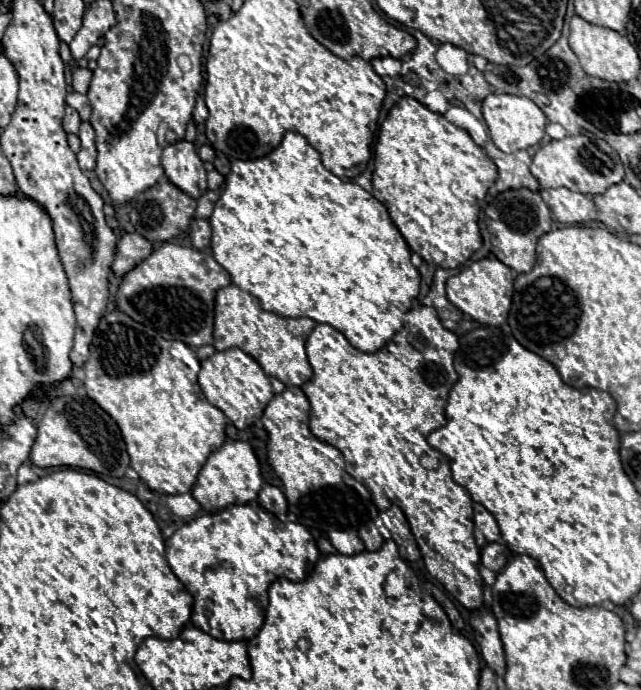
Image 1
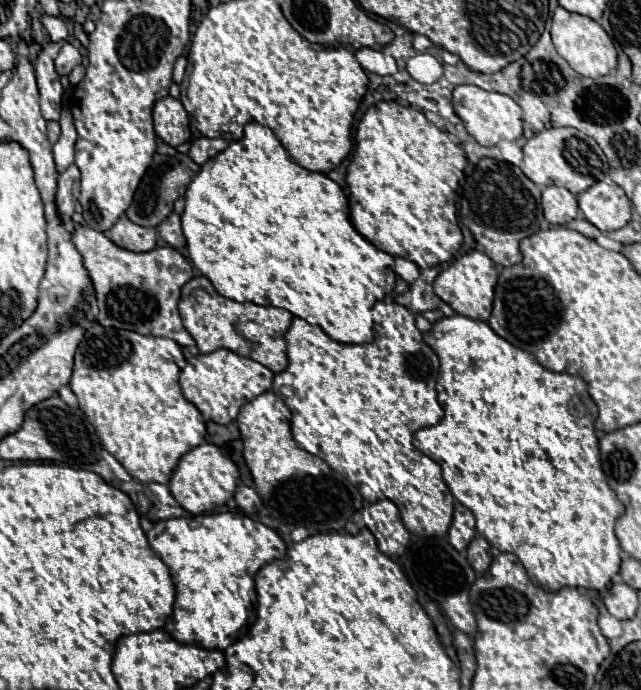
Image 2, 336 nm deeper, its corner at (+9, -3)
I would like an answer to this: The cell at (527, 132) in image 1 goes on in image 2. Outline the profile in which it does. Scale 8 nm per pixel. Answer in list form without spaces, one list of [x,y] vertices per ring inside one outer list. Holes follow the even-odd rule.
[[[456,86],[452,92],[452,106],[458,118],[462,120],[468,134],[482,146],[496,146],[498,140],[518,140],[522,136],[522,110],[520,106],[506,94],[486,92],[478,86]]]

